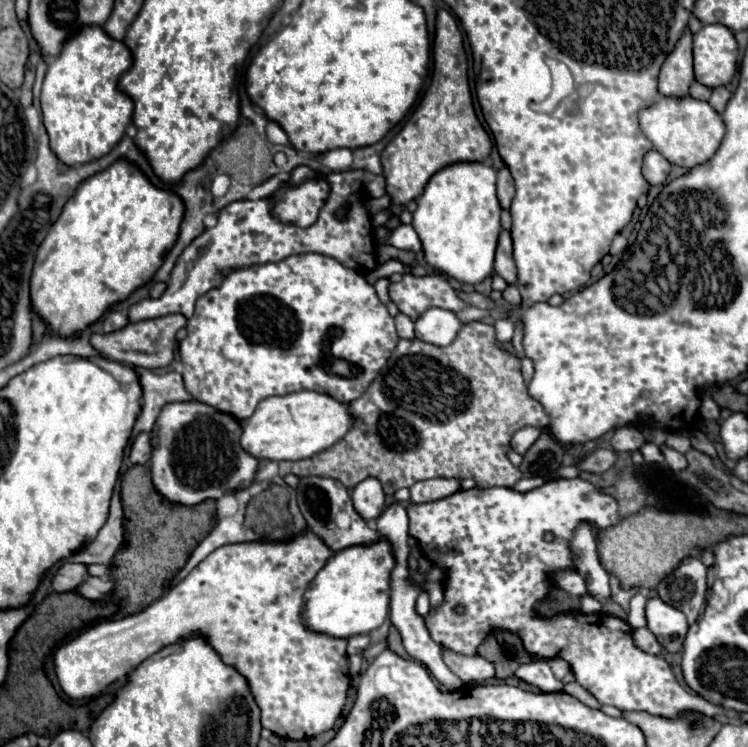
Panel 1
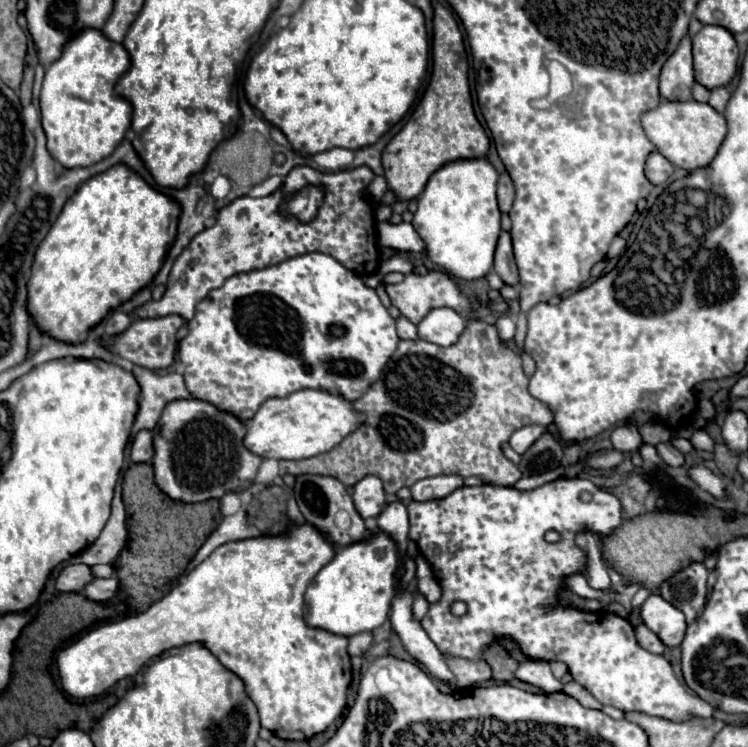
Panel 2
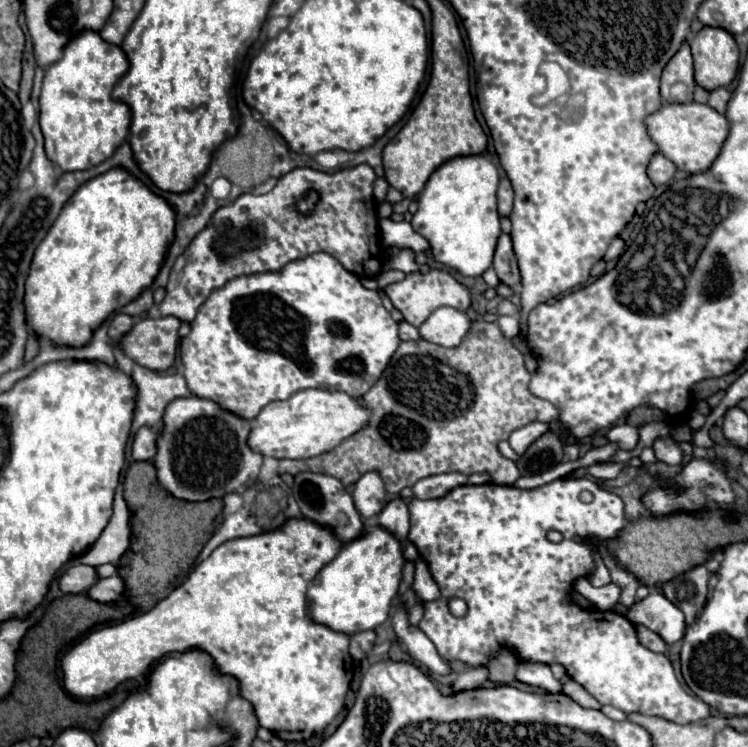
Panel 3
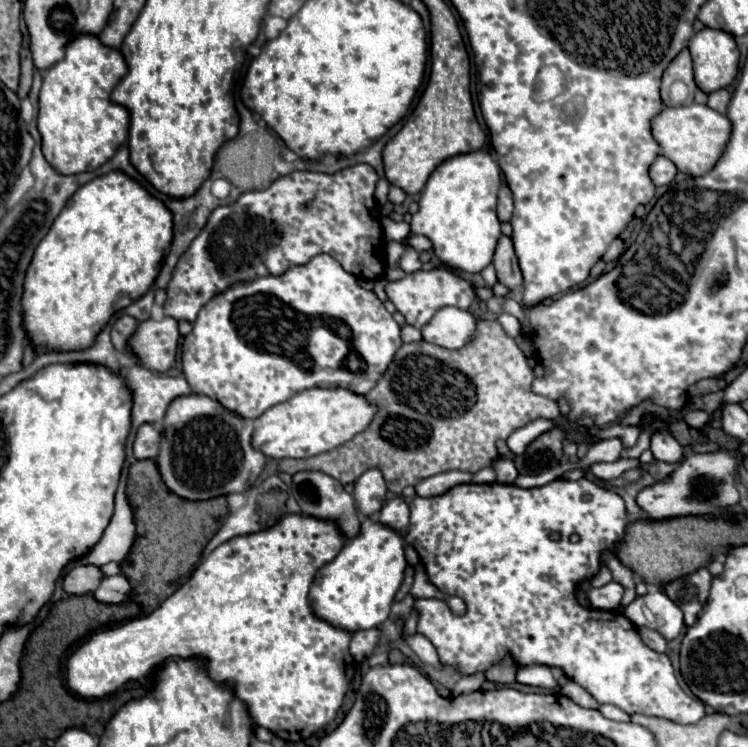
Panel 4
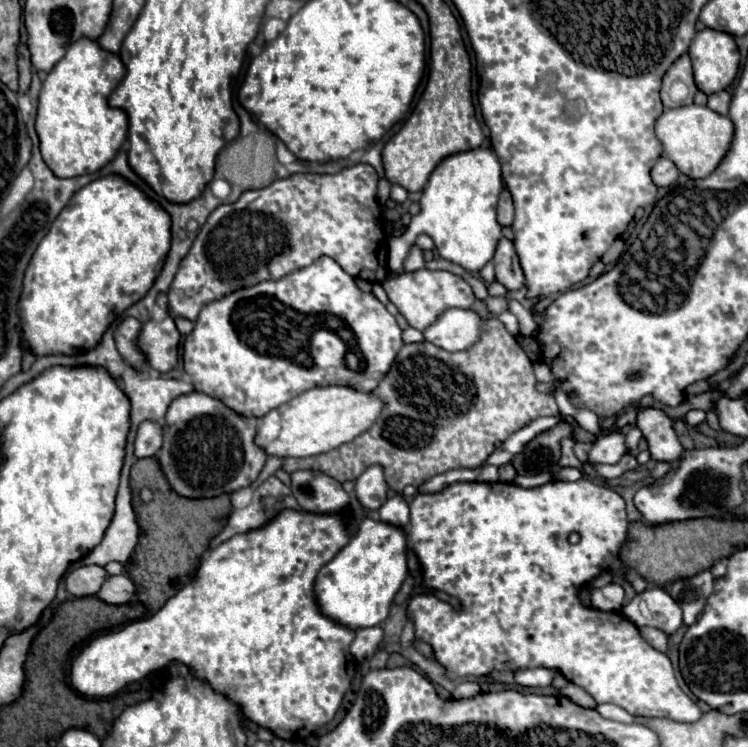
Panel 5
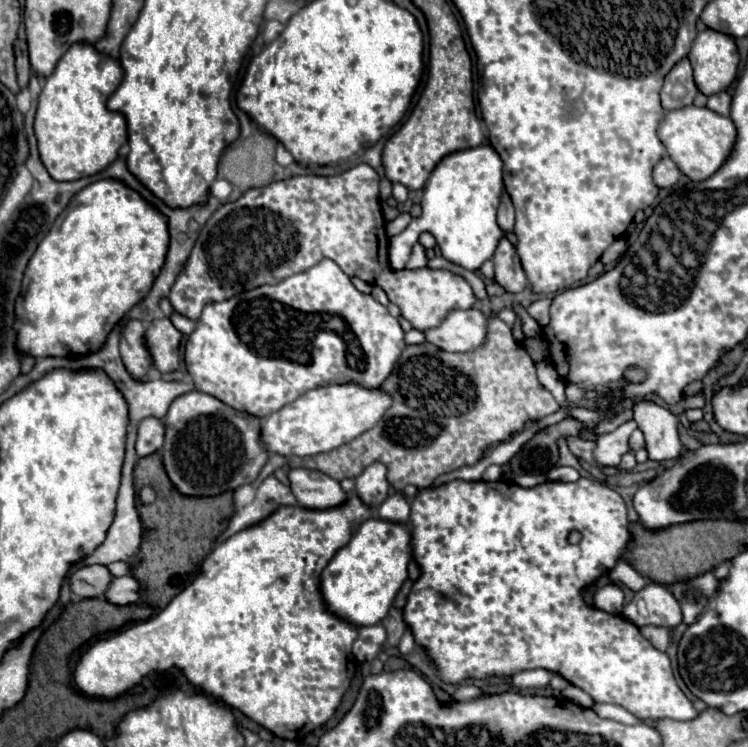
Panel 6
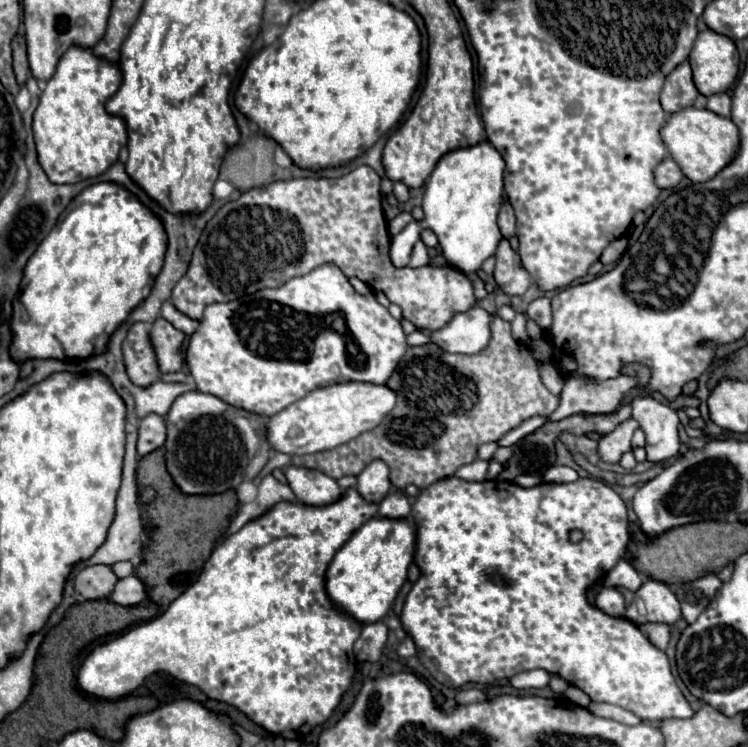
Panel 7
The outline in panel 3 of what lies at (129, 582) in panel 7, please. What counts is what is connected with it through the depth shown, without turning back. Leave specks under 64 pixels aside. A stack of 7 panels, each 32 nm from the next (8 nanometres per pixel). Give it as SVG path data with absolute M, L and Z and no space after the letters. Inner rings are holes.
M116 574L116 576L110 576L110 578L100 578L90 590L90 598L98 600L98 602L118 602L122 598L126 590L126 584L124 580Z

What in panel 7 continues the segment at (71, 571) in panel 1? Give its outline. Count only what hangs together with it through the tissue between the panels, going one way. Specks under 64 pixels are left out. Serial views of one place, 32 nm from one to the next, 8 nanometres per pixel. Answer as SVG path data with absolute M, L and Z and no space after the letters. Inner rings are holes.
M88 566L76 576L76 592L88 600L110 598L118 578L110 566Z

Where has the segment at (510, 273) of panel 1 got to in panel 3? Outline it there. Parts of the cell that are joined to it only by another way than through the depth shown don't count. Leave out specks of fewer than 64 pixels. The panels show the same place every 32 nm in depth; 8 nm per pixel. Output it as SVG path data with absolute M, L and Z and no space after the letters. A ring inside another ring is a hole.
M502 234L498 238L498 246L496 246L496 254L494 254L494 270L500 278L502 284L516 288L522 282L520 270L518 270L518 262L512 250L512 240L508 234Z

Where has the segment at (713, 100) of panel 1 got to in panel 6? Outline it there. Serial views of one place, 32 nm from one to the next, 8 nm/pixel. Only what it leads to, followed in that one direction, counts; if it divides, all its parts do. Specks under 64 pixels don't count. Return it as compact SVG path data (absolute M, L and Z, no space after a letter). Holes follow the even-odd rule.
M718 92L708 98L708 108L714 110L716 114L728 116L730 114L730 96L726 92Z

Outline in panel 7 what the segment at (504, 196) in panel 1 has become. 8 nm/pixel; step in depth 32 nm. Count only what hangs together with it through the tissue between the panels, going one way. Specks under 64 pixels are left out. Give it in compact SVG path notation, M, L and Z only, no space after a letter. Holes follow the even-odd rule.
M504 202L500 208L498 226L500 226L500 232L504 238L512 238L516 234L516 218L514 218L514 210L508 202Z

